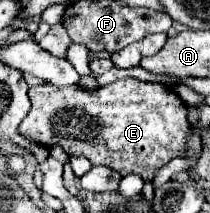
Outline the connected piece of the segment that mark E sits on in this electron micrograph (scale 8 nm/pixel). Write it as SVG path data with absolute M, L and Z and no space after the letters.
M126 77L126 79L114 81L112 85L96 87L94 91L86 91L80 85L58 89L58 87L52 87L52 83L42 83L42 85L30 87L28 95L32 101L32 109L18 127L22 137L34 143L40 143L44 147L60 145L68 155L82 155L92 165L112 167L124 177L130 173L136 173L144 181L152 181L156 169L164 167L170 159L178 157L186 149L190 123L186 119L186 103L178 97L174 87Z

